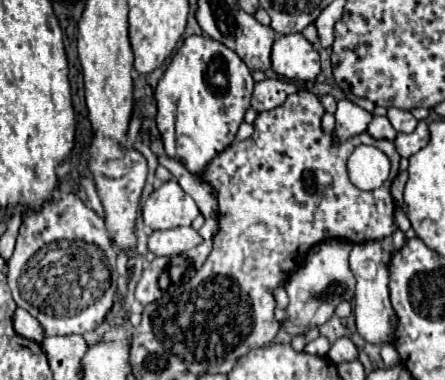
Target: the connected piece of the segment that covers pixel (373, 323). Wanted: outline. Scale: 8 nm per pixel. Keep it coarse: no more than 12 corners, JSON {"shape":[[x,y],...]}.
{"shape":[[400,229],[350,253],[358,333],[390,343],[396,313],[388,265],[404,245]]}

